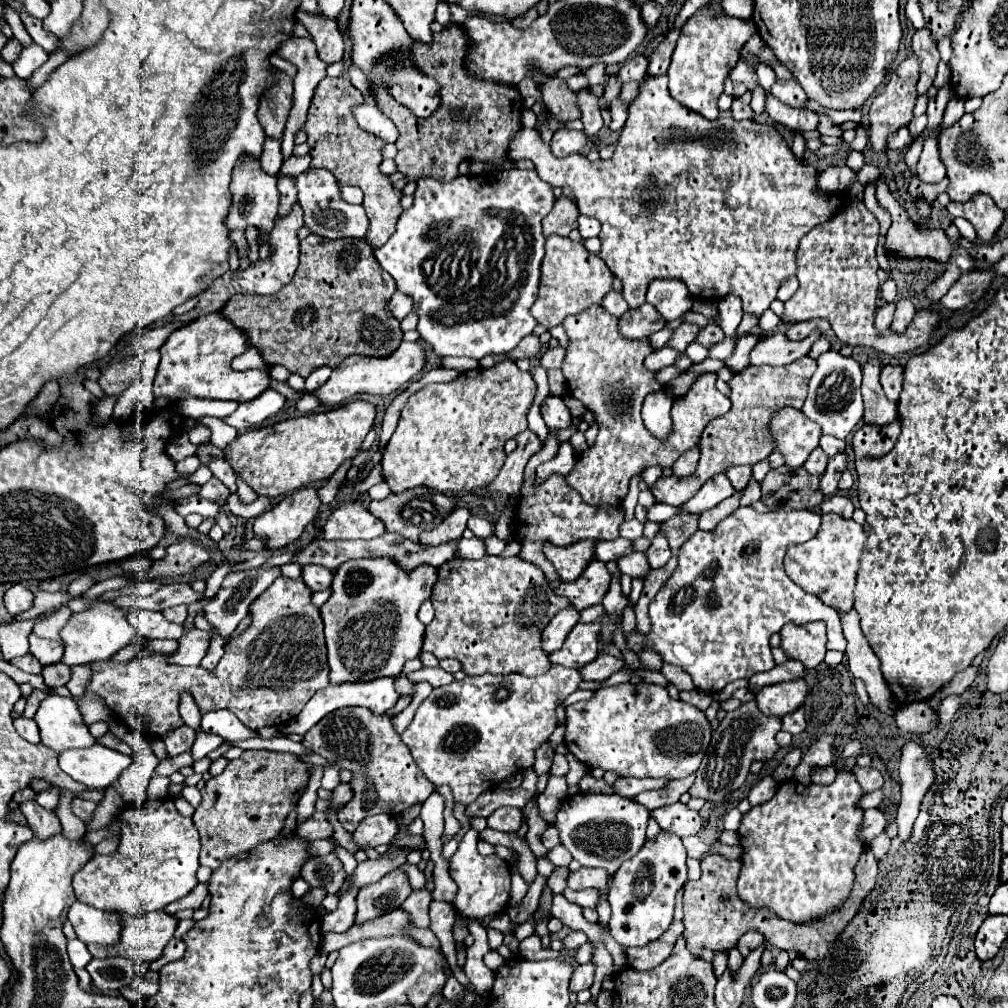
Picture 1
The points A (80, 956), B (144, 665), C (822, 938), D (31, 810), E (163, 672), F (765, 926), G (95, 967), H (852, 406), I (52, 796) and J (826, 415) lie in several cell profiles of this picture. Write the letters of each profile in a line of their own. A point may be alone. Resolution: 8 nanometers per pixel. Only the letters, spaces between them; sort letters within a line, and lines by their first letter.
A
B E
C F
D
G
H J
I

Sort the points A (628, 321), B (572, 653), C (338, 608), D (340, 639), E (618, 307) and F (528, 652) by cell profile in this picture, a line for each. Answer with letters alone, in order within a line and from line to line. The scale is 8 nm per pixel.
A
B
C D
E
F

